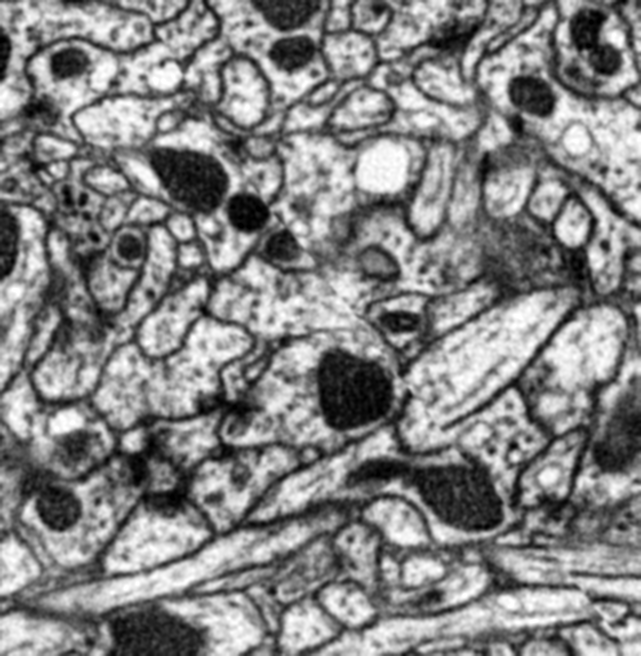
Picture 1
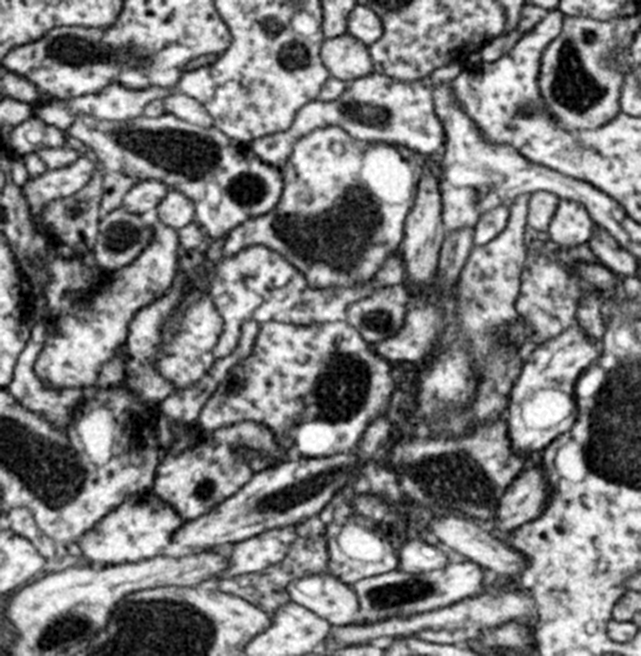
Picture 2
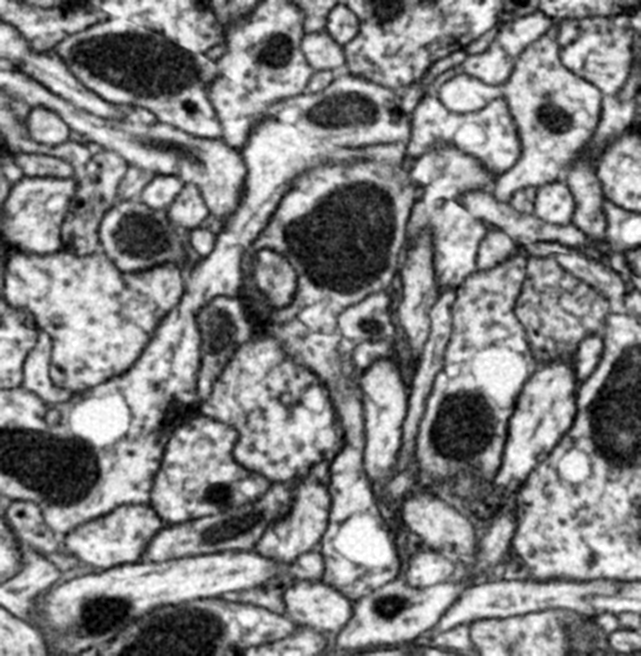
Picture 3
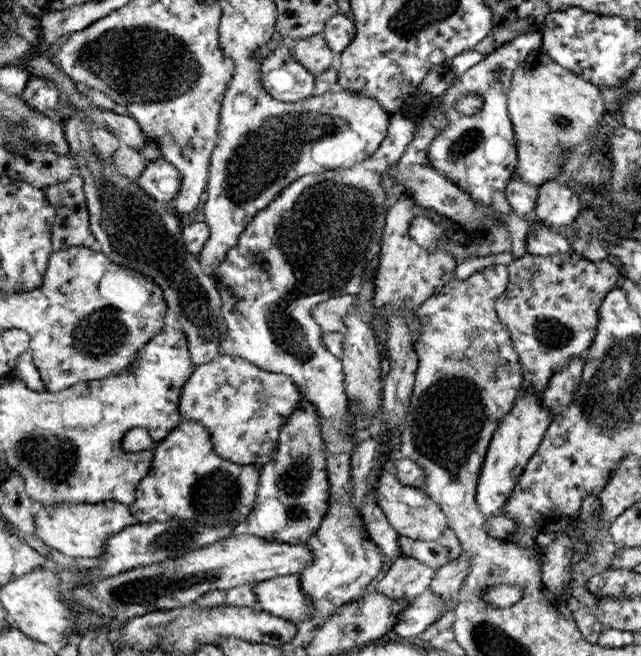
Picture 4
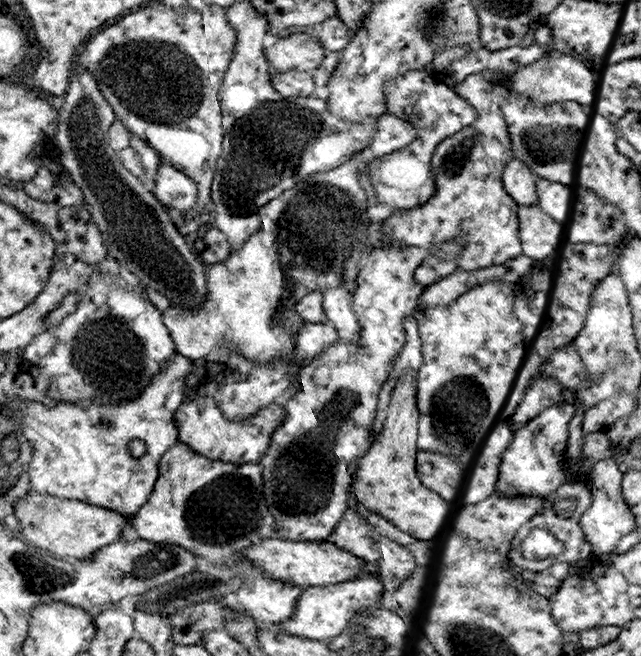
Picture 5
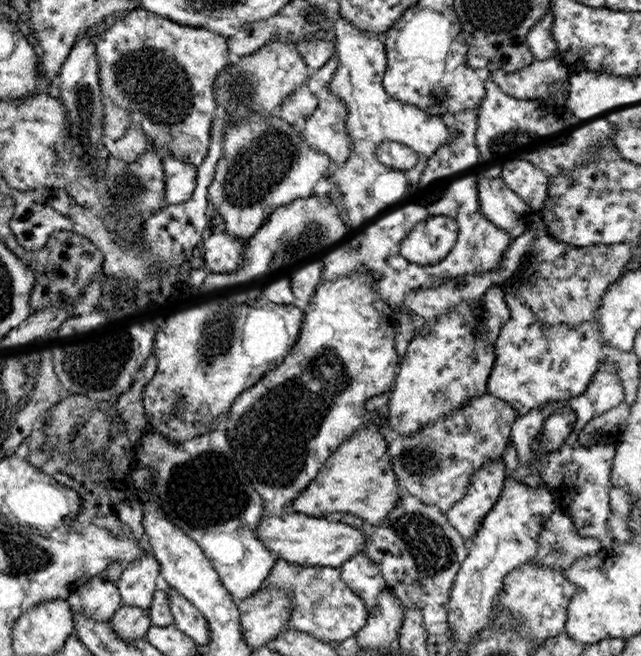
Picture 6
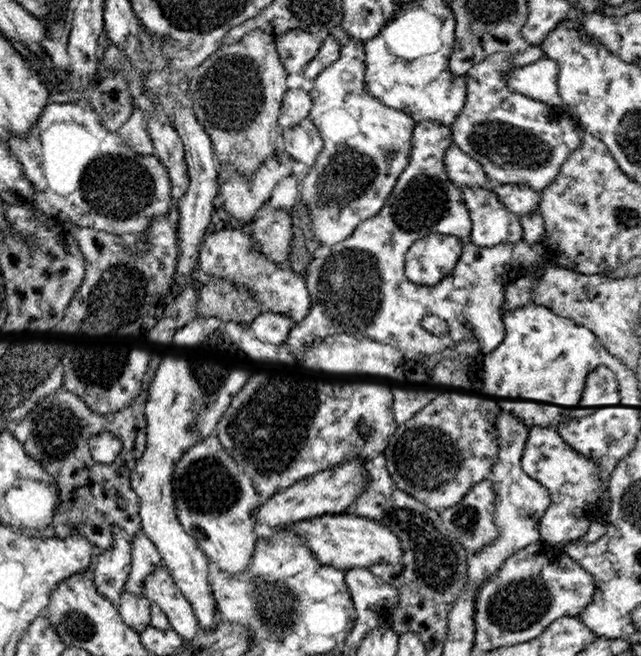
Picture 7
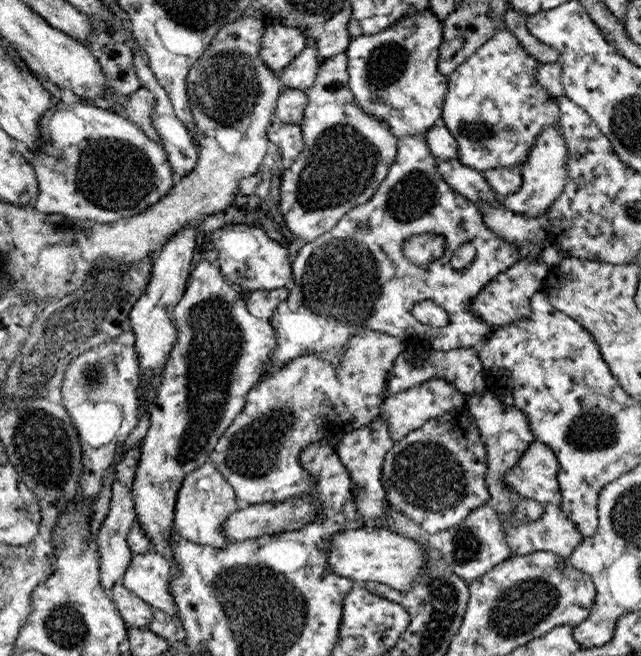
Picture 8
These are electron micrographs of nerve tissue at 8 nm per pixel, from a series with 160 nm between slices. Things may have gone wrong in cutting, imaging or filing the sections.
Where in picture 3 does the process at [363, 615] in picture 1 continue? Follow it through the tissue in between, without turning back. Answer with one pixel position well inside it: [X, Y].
[313, 604]

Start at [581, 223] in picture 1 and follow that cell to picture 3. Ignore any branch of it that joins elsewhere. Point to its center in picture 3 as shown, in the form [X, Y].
[555, 204]

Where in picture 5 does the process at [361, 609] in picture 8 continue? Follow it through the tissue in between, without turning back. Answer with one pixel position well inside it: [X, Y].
[395, 561]

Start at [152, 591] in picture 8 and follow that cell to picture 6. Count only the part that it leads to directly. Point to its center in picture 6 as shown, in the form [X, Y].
[188, 619]

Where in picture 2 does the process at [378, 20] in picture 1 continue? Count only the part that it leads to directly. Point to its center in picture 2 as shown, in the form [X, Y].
[364, 24]

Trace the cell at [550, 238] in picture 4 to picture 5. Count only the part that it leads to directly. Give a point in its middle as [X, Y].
[541, 232]

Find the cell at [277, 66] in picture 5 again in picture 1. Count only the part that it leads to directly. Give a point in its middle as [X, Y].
[352, 54]

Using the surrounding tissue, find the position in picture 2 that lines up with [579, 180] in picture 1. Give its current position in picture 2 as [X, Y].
[582, 189]

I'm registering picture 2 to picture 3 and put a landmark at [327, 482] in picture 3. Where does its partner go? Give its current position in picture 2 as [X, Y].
[318, 477]

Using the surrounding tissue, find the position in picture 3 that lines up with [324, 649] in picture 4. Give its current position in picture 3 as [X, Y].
[333, 654]

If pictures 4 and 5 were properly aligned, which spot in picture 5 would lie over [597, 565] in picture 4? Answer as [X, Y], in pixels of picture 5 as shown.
[584, 554]

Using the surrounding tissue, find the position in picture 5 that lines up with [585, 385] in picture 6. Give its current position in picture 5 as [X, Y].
[579, 384]

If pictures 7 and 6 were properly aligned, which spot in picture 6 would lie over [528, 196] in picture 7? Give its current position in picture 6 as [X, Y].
[522, 170]

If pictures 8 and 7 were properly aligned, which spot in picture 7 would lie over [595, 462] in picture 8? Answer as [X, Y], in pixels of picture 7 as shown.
[595, 454]

